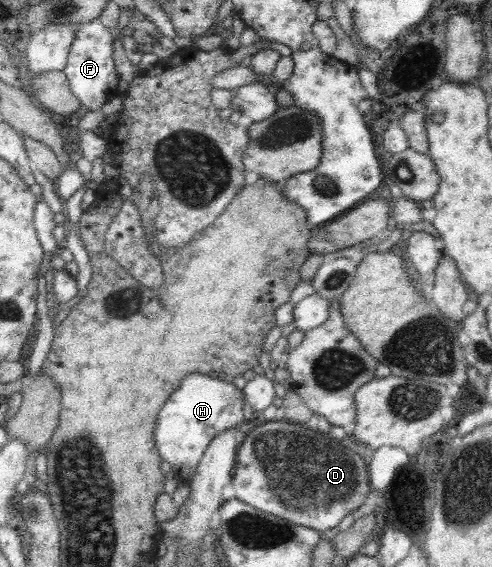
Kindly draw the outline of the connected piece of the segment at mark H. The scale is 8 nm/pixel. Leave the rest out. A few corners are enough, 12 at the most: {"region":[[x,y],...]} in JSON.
{"region":[[190,373],[154,442],[189,483],[214,437],[244,422],[243,390]]}

